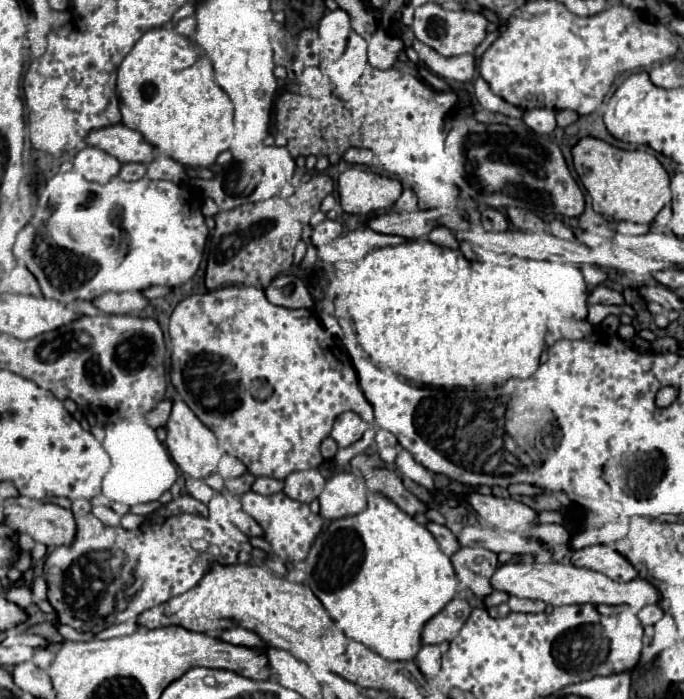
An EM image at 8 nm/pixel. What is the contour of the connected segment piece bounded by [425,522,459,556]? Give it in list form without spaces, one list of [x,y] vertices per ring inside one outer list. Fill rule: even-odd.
[[[427,522],[425,528],[433,534],[433,538],[439,542],[441,550],[443,550],[447,556],[451,556],[451,554],[459,548],[455,534],[453,534],[451,530],[447,530],[445,526],[439,526],[439,524],[435,524],[435,522]]]

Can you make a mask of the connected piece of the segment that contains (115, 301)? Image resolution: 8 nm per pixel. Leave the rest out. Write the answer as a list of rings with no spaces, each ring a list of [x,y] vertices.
[[[107,292],[107,294],[99,296],[97,300],[93,300],[93,306],[97,306],[101,312],[107,312],[107,314],[141,312],[147,304],[149,304],[149,300],[139,292],[123,292],[123,294]]]

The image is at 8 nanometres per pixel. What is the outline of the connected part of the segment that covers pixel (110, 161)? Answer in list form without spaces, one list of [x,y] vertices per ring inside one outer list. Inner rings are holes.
[[[87,146],[83,150],[79,150],[73,158],[73,168],[77,172],[81,172],[87,180],[91,182],[99,182],[99,184],[105,184],[109,182],[113,176],[119,174],[119,168],[121,168],[121,162],[113,156],[109,156],[107,152],[99,150],[99,148],[93,148],[93,146]]]

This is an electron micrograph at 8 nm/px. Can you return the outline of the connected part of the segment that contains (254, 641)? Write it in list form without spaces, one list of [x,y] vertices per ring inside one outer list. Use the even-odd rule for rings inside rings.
[[[231,628],[231,630],[225,630],[221,634],[221,640],[229,642],[229,644],[237,644],[237,646],[249,646],[249,648],[267,648],[259,636],[251,630],[245,630],[245,628]]]

